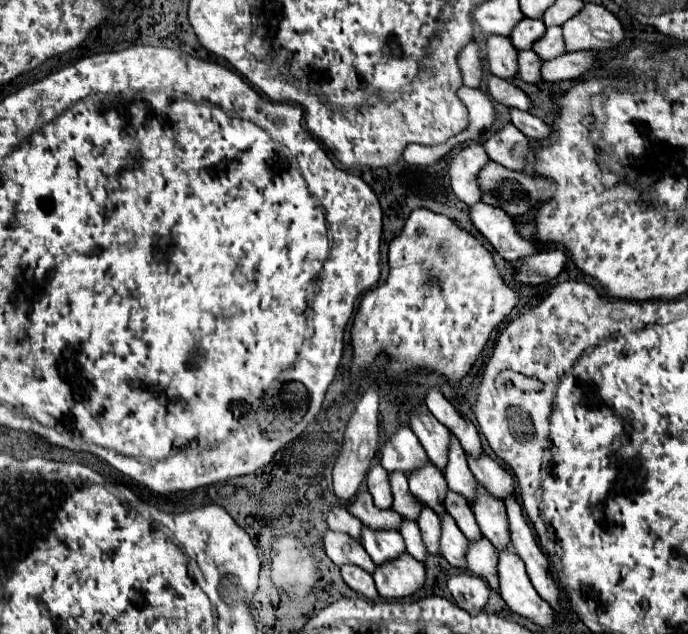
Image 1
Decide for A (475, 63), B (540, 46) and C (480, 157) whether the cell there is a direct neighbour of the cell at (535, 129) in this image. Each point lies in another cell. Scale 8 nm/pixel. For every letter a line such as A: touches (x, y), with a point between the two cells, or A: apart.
A: apart
B: apart
C: apart

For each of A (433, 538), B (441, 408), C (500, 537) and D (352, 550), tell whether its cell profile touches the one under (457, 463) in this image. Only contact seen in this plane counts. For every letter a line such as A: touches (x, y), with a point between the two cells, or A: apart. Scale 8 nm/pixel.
A: apart
B: touches (459, 444)
C: touches (475, 495)
D: apart

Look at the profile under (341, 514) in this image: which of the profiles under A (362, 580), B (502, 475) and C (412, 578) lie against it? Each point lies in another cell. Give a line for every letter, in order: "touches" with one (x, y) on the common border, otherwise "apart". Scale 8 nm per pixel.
A: apart
B: apart
C: apart

